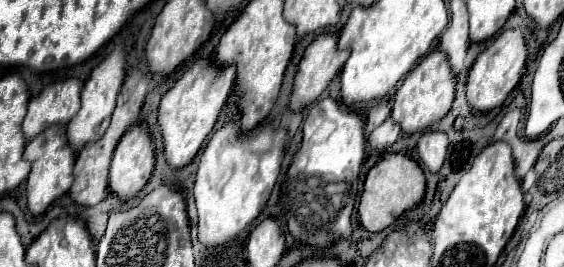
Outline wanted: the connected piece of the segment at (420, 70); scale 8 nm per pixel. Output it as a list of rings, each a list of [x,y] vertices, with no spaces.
[[[442,49],[428,53],[418,61],[418,65],[404,77],[402,85],[396,89],[392,99],[392,119],[408,135],[430,127],[450,111],[454,101],[454,87],[456,87],[456,75],[446,59],[446,53],[442,53]]]

